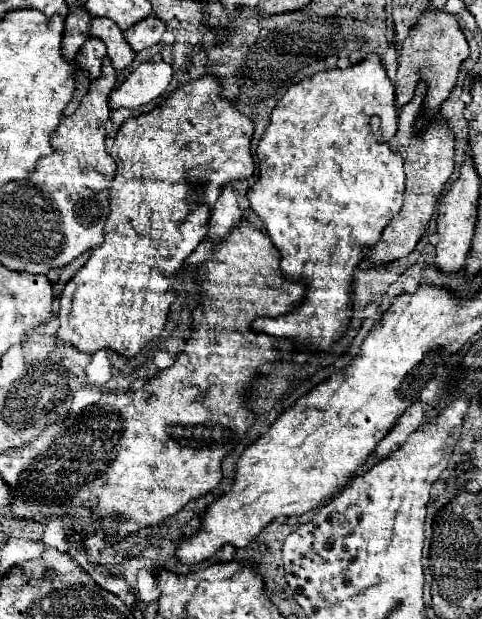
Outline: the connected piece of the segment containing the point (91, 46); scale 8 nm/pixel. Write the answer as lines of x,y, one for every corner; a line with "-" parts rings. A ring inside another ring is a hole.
90,37
85,44
85,48
79,50
77,54
77,64
81,70
89,72
91,78
97,78
101,74
101,59
107,55
105,44
97,39

